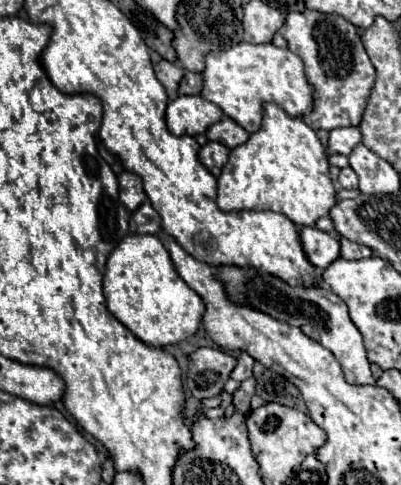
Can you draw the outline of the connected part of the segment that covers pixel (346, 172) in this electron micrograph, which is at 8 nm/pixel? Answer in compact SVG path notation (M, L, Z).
M343 167L339 173L339 185L343 189L357 189L357 175L351 167Z

